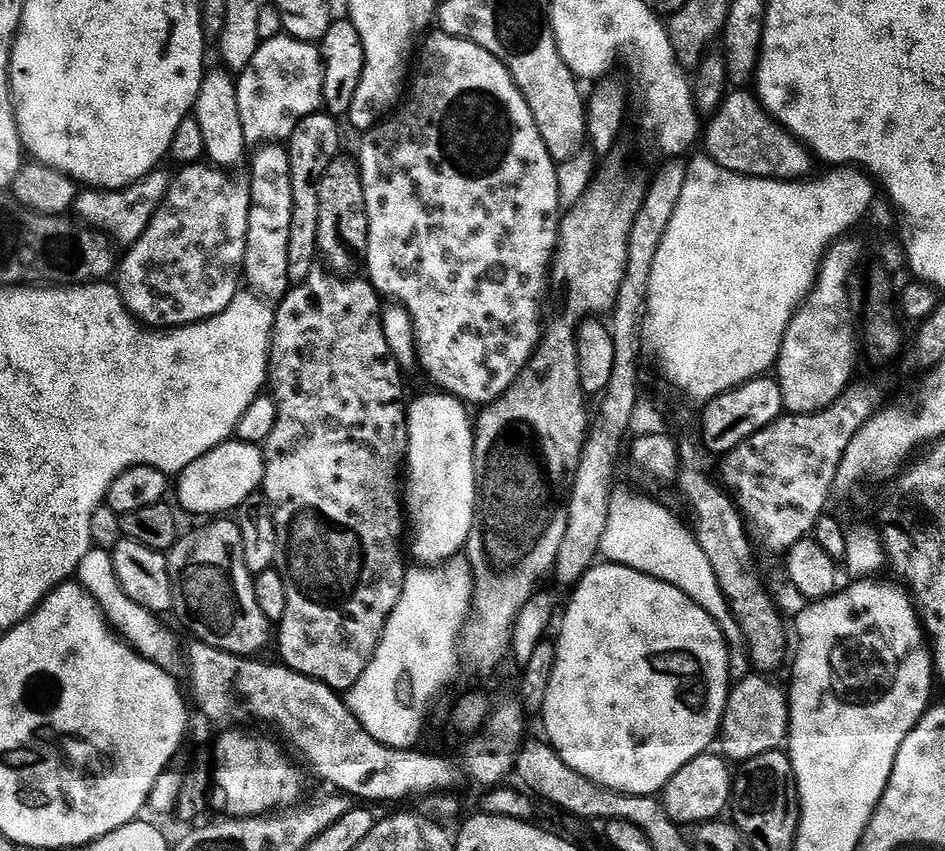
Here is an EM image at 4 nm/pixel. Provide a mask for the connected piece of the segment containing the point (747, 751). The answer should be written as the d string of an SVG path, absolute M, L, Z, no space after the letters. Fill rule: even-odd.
M749 674L731 685L724 722L718 733L722 744L724 740L723 755L729 761L753 760L758 758L758 754L785 747L788 738L788 698L783 687L780 689L768 680L771 679L764 674Z

